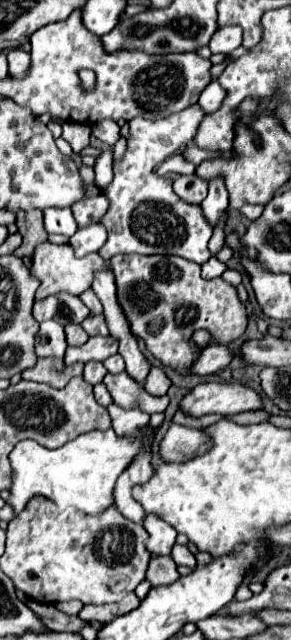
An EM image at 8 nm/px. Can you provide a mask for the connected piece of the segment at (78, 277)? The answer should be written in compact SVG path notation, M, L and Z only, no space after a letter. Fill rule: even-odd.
M51 242L37 244L33 250L33 264L31 264L31 274L41 280L41 286L37 290L37 298L41 300L45 296L51 296L51 294L57 294L63 290L71 292L73 296L79 296L87 288L91 288L93 272L101 270L101 268L105 268L105 260L97 252L87 254L83 258L75 258L73 248L69 244L59 244L59 246L51 244Z

